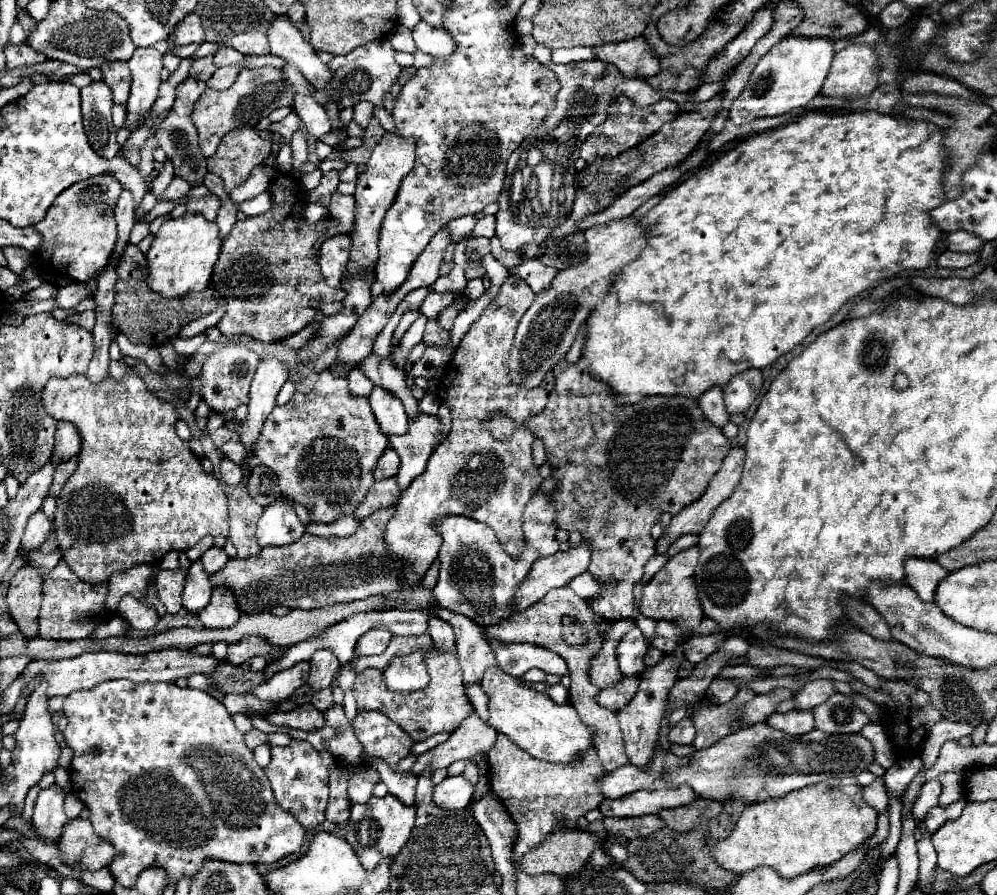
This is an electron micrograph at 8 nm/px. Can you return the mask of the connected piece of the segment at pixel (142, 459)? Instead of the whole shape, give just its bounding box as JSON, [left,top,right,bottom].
[42,369,228,583]

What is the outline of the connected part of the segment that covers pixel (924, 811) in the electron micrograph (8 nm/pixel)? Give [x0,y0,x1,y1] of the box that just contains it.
[912,781,942,821]

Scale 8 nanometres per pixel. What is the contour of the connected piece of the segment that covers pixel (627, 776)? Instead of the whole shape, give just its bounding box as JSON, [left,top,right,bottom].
[598,723,874,803]

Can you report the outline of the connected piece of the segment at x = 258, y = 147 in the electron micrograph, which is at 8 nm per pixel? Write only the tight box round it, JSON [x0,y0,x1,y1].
[208,127,272,191]

